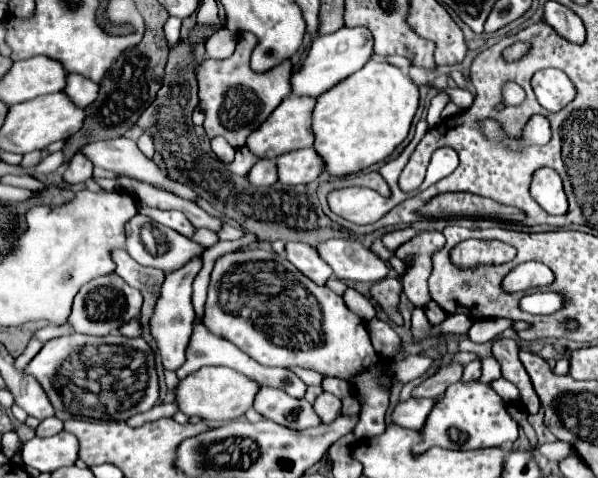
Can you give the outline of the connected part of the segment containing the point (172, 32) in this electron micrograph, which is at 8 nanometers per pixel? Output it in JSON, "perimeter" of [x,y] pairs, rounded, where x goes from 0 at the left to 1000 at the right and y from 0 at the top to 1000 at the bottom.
{"perimeter":[[[284,36],[274,52],[274,73],[281,82],[281,94],[291,94],[294,82],[301,82],[301,52],[304,52],[304,40],[298,36]]]}

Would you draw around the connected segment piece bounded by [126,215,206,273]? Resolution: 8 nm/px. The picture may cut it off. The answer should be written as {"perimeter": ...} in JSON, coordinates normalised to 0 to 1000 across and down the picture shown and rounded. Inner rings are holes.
{"perimeter":[[[227,450],[211,467],[211,525],[234,554],[261,559],[261,563],[271,563],[271,567],[284,571],[284,567],[311,554],[311,546],[318,546],[321,538],[338,533],[344,525],[344,517],[334,513],[334,508],[324,508],[321,500],[314,500],[314,496],[294,487],[291,479],[274,475],[274,471],[254,462],[241,450]],[[251,467],[258,467],[258,479],[237,479],[241,471],[251,471]]]}

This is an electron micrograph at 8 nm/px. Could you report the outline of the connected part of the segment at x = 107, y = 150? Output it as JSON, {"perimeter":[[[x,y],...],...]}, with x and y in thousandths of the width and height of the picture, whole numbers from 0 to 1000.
{"perimeter":[[[181,291],[164,299],[147,299],[134,312],[134,320],[151,333],[161,349],[194,358],[201,366],[221,366],[234,379],[268,387],[278,400],[288,400],[291,408],[304,416],[328,416],[331,408],[321,395],[311,395],[311,387],[298,387],[294,379],[281,379],[281,370],[264,354],[264,345],[237,324],[237,316],[227,308],[217,291]]]}

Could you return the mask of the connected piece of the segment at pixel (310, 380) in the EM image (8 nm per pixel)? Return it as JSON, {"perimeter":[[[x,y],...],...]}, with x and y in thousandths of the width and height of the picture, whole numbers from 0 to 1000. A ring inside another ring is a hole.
{"perimeter":[[[482,768],[488,780],[495,780],[512,805],[535,805],[542,785],[528,780],[528,776],[518,776],[518,772],[508,772],[508,768]]]}

